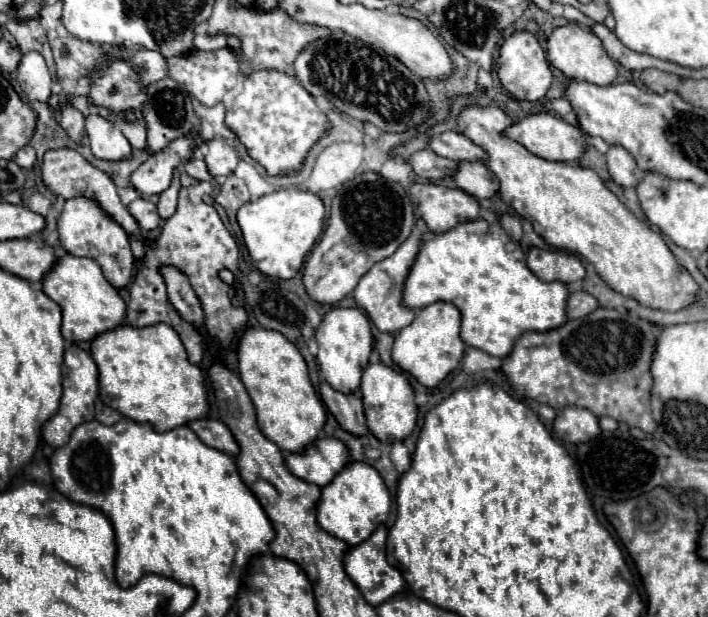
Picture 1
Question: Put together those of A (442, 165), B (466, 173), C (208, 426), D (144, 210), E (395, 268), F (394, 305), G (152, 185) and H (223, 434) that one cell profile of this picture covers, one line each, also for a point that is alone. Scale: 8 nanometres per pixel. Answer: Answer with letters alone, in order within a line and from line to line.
A
B
C H
D
E F
G

